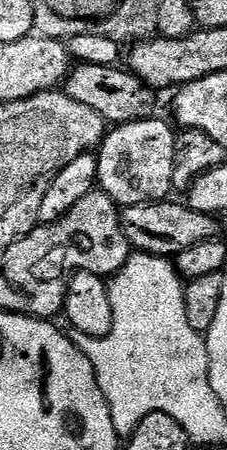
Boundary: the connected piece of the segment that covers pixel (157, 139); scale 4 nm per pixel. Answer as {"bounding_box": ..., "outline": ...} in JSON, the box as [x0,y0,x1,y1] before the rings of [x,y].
{"bounding_box":[98,116,176,207],"outline":[[[152,116],[116,125],[98,147],[98,189],[106,192],[119,207],[162,202],[170,195],[167,193],[172,193],[176,131],[171,130],[172,123],[168,122]]]}

